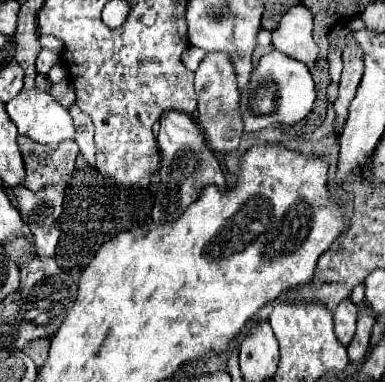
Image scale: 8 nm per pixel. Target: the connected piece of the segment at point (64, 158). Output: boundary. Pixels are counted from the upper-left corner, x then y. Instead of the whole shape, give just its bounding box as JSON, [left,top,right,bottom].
[17,137,79,191]

